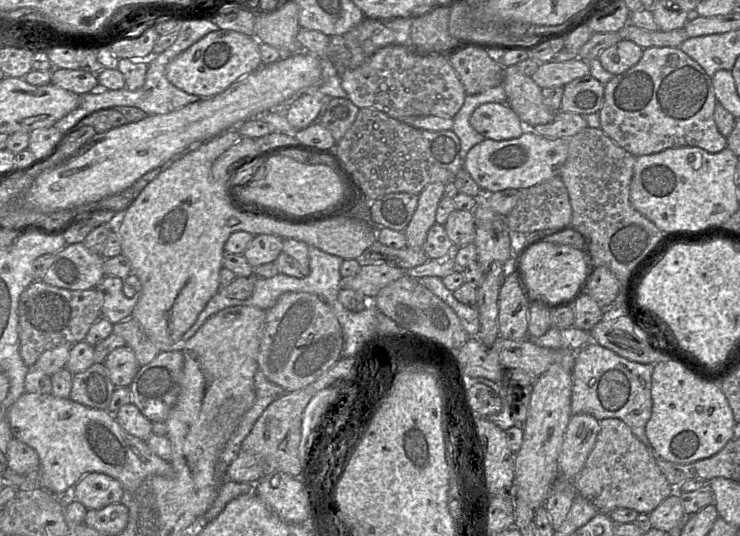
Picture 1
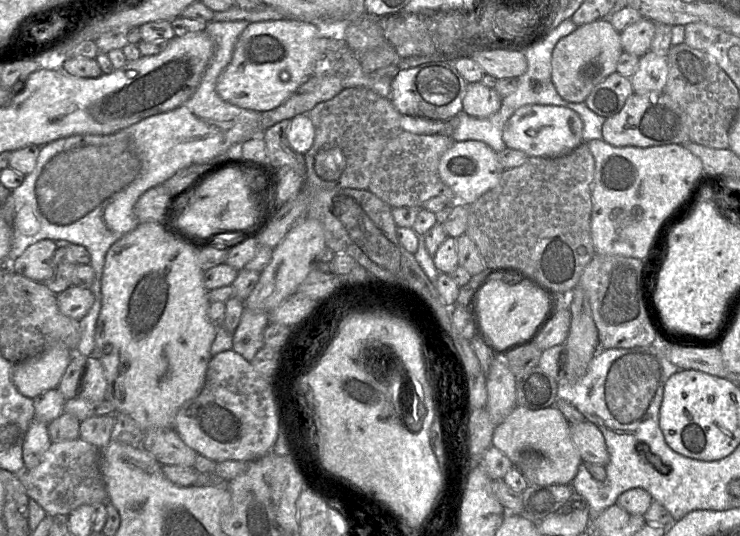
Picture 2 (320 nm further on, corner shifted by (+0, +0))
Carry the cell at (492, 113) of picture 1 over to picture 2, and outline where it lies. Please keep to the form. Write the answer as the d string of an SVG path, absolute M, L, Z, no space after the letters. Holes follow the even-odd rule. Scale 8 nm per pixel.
M525 105L517 109L503 128L506 146L524 152L528 157L564 156L583 143L583 121L573 110L554 105Z

